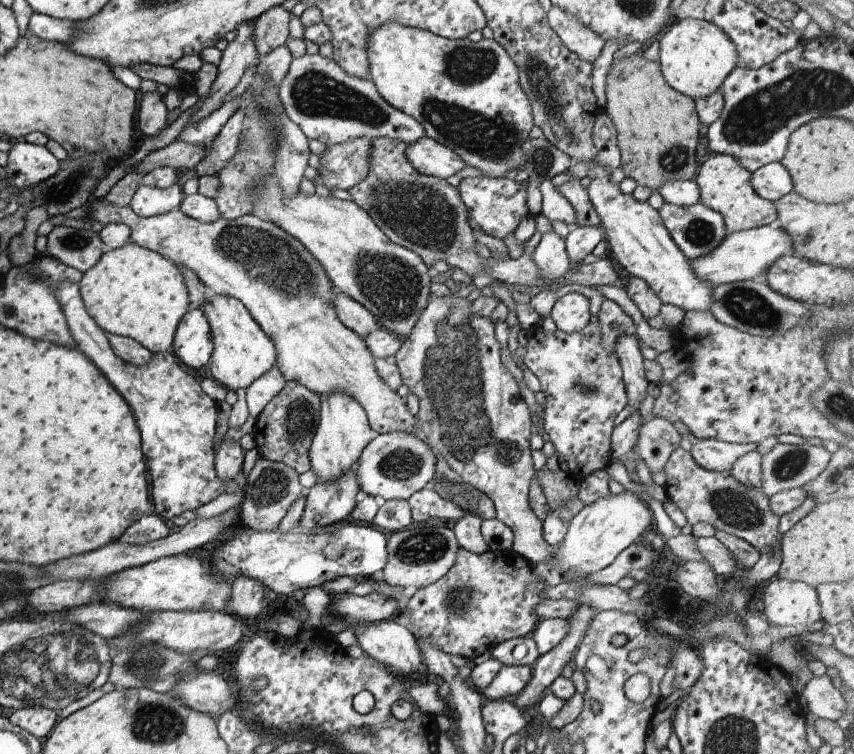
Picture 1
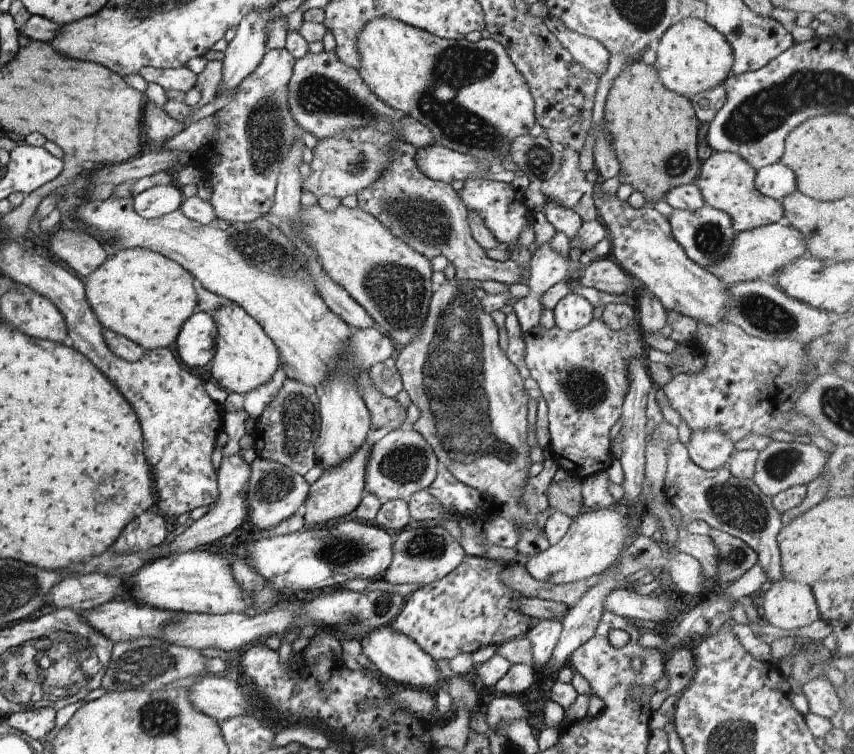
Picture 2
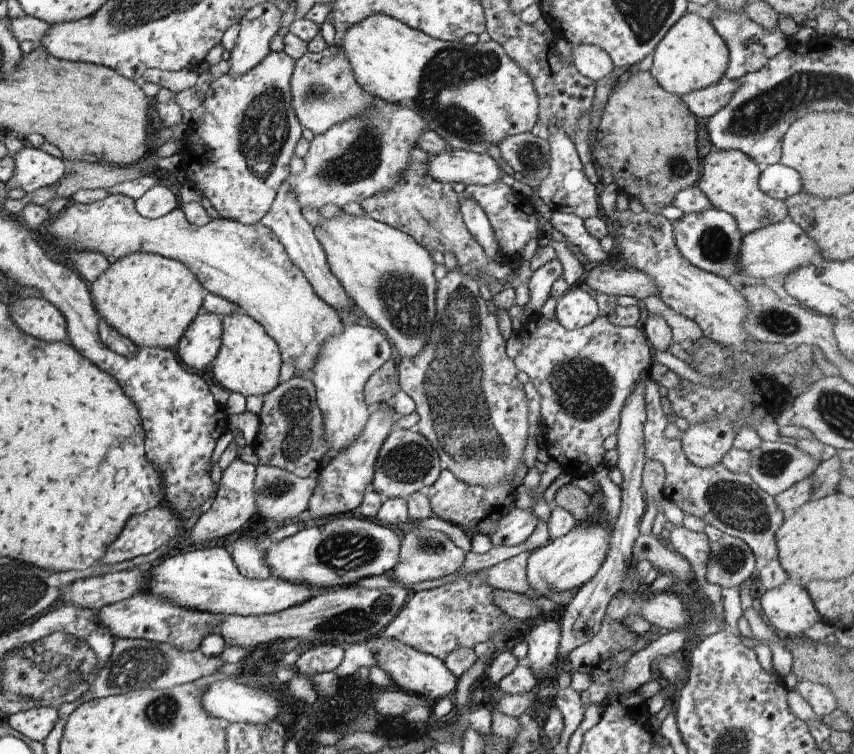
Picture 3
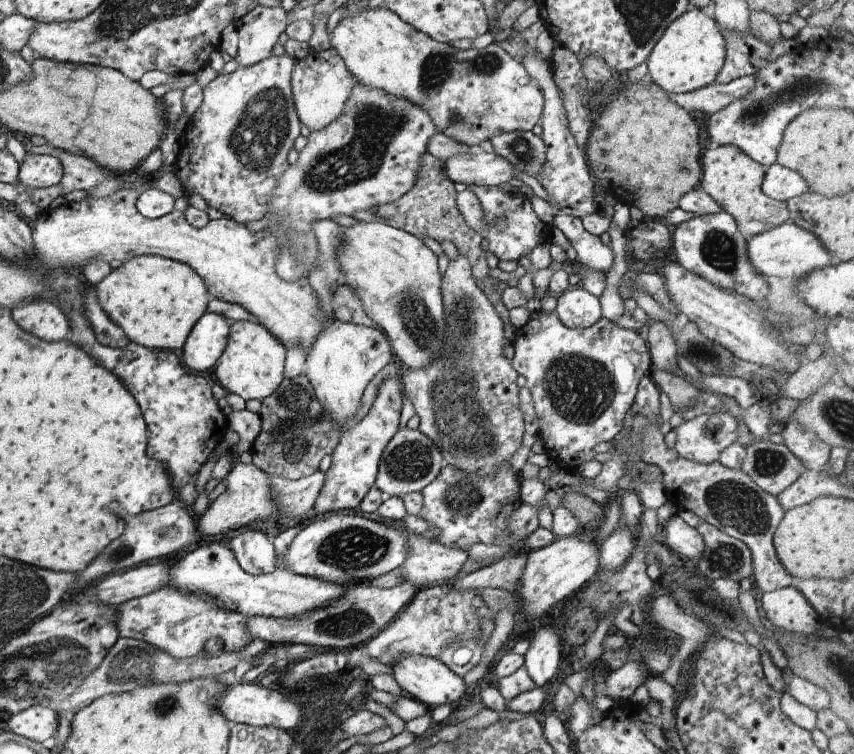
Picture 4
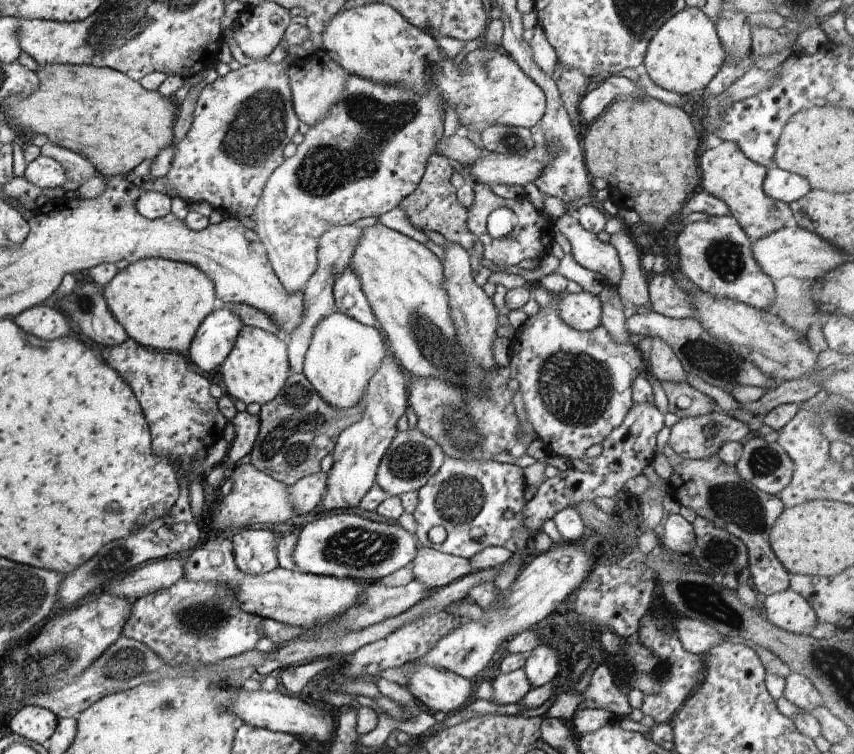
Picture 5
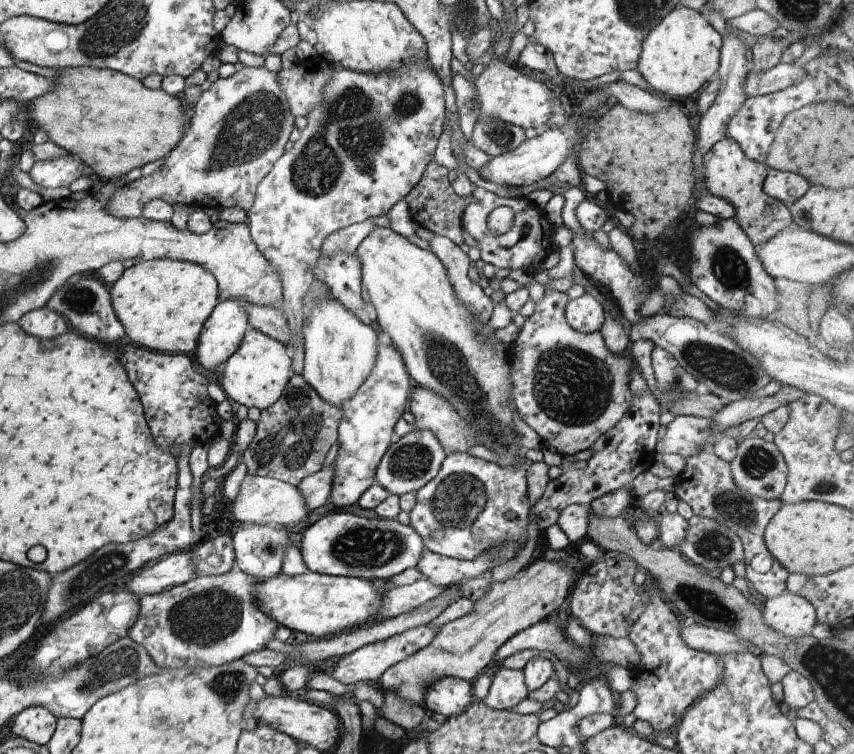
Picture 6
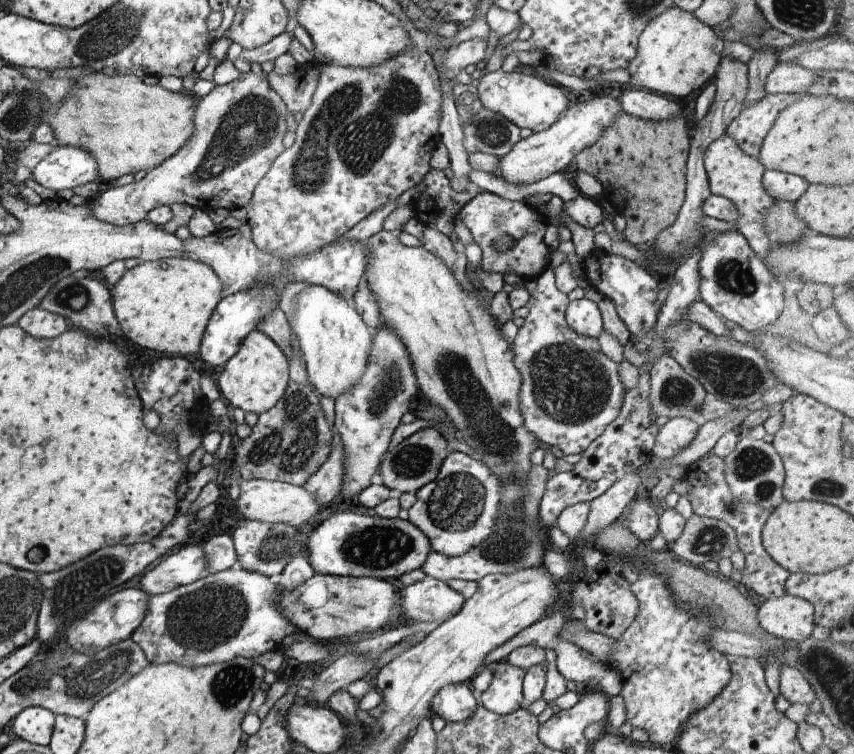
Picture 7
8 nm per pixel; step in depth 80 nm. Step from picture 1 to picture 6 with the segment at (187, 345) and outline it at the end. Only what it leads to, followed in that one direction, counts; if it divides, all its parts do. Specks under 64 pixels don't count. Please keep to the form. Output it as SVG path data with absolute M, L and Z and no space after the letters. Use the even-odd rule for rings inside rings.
M219 301L206 319L196 345L196 360L206 370L214 370L238 350L249 324L246 301Z

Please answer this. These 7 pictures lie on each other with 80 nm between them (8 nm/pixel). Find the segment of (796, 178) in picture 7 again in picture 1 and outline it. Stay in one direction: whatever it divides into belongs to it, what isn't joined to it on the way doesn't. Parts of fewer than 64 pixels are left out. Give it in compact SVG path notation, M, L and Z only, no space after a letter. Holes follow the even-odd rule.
M774 161L751 172L752 188L760 198L775 203L793 191L791 174L780 161Z

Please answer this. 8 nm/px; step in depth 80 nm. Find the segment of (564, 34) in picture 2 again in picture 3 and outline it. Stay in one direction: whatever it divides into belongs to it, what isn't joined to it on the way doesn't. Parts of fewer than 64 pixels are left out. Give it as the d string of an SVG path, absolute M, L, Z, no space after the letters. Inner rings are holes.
M572 43L571 53L575 67L594 82L614 72L610 55L598 46L588 43Z

